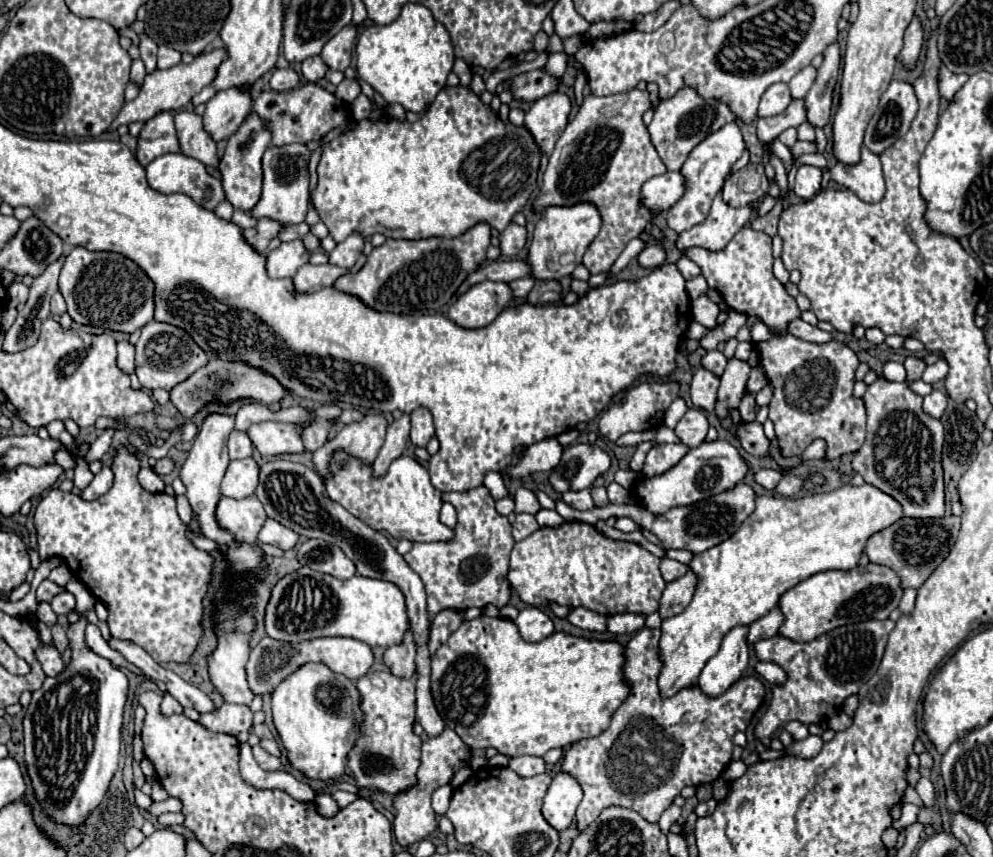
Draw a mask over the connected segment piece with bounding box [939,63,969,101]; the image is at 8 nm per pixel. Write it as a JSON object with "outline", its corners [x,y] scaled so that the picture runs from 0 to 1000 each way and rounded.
{"outline":[[[950,74],[946,78],[946,109],[956,118],[960,116],[962,106],[966,106],[970,102],[970,97],[974,95],[976,90],[974,88],[962,88],[958,85]]]}

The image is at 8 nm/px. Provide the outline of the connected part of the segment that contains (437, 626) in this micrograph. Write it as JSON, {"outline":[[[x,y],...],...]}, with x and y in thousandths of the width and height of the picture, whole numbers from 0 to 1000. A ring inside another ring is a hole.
{"outline":[[[446,711],[442,713],[438,720],[436,720],[436,727],[434,727],[434,746],[432,746],[432,760],[436,764],[436,760],[448,750],[452,746],[452,741],[464,729],[466,720],[464,713],[458,713],[458,711]]]}

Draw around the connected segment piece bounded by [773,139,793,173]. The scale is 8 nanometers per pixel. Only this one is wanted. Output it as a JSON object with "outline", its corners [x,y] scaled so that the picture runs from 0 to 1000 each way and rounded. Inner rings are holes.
{"outline":[[[780,162],[778,165],[778,179],[791,190],[791,197],[793,197],[793,202],[797,200],[797,195],[799,195],[799,181],[797,181],[797,176],[795,176],[795,172],[793,169],[789,169],[784,162]]]}

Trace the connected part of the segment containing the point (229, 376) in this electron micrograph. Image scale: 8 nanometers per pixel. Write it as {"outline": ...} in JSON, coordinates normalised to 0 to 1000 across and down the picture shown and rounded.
{"outline":[[[223,419],[210,421],[206,428],[196,433],[188,445],[184,445],[172,454],[172,468],[176,470],[180,482],[186,487],[196,484],[215,463],[223,466],[225,470],[233,470],[241,463],[253,463],[261,470],[271,473],[271,470],[281,468],[287,461],[289,461],[289,456],[283,456],[283,449],[277,442],[271,442],[271,438],[263,438],[263,433],[255,433],[255,428],[247,428],[247,424],[231,424],[231,421],[223,421]]]}

